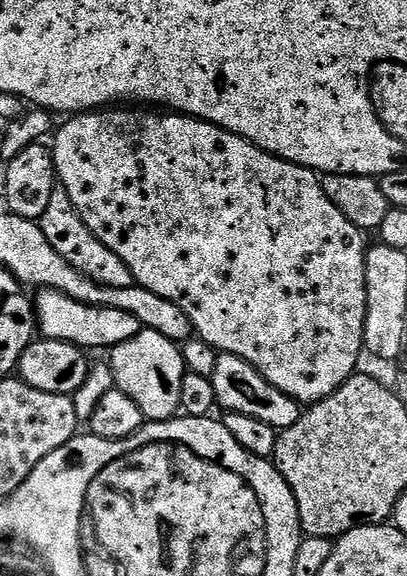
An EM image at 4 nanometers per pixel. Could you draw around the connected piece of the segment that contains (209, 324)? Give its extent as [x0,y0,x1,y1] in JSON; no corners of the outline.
[51,109,369,405]

